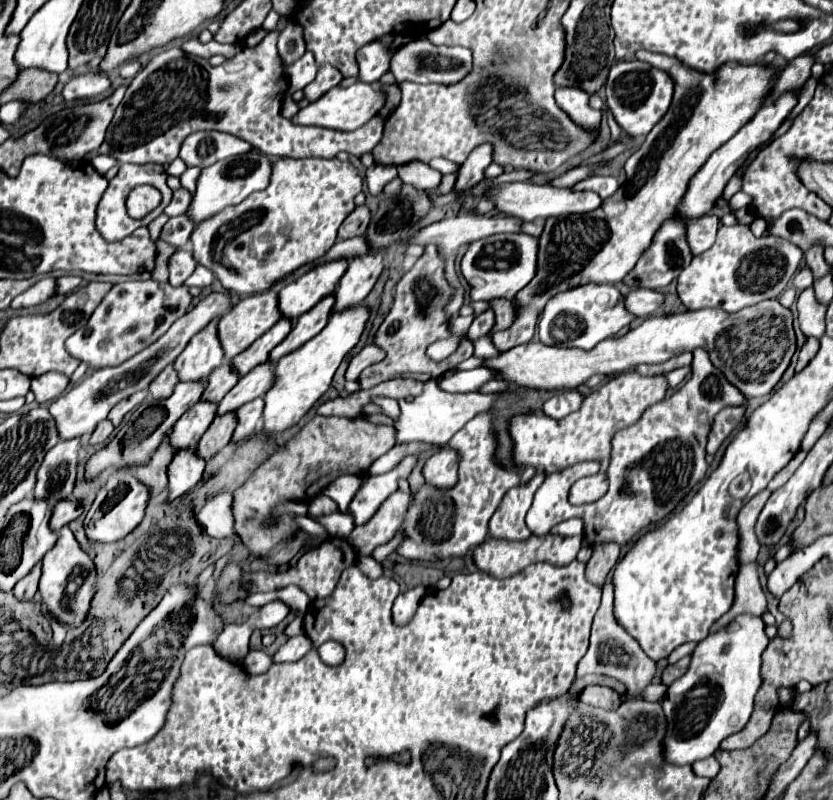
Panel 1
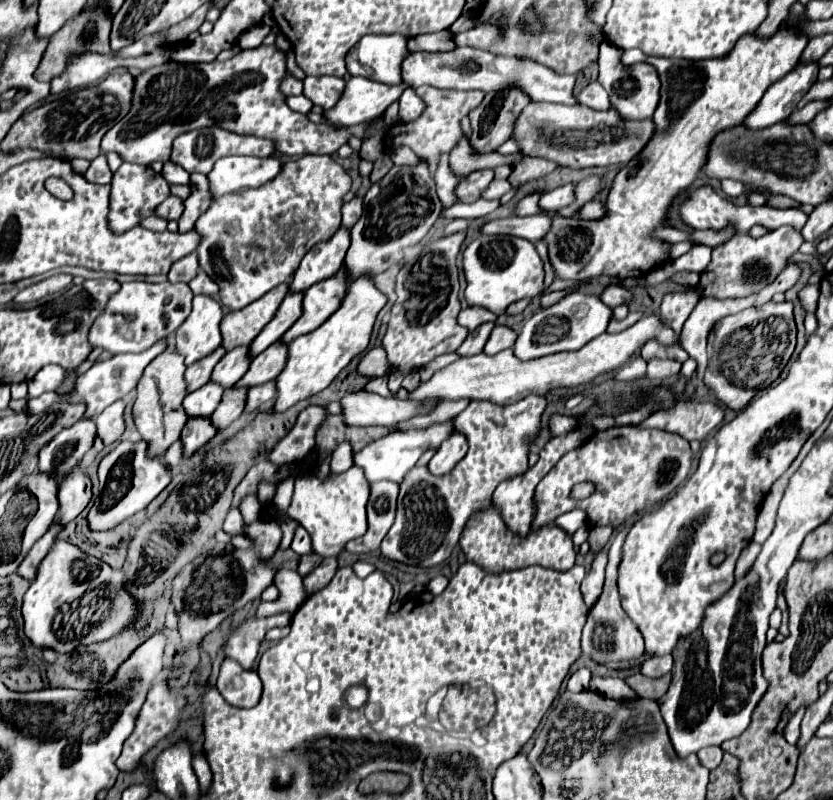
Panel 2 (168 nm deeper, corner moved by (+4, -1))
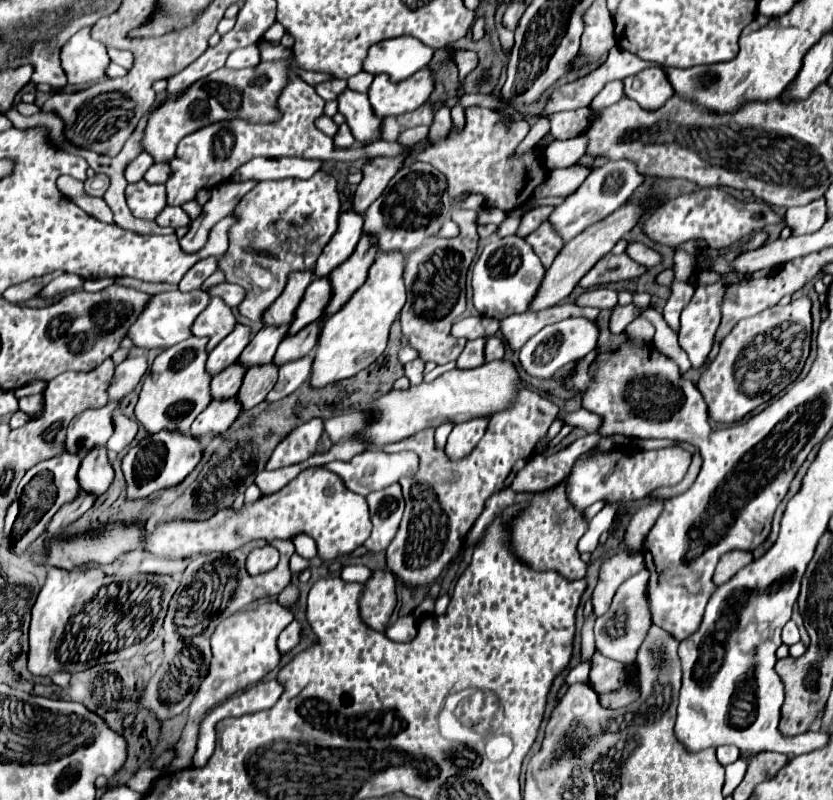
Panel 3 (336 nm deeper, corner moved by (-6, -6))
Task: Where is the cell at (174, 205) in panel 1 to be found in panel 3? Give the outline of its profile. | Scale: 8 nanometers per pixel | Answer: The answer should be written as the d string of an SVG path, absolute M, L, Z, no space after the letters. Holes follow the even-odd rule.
M167 207L167 209L163 209L163 213L159 213L159 217L155 221L161 227L173 227L173 229L191 223L189 215L181 207Z

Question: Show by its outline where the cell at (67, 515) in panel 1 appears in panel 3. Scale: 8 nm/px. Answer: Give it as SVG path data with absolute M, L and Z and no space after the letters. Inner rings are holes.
M95 447L87 453L87 457L81 461L77 481L83 493L95 495L95 497L101 497L109 489L113 481L113 469L107 459L105 447Z

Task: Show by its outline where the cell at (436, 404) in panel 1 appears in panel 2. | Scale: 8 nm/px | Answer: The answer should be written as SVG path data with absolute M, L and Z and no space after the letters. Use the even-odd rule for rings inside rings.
M445 422L445 424L435 424L427 430L409 430L409 432L391 432L371 444L367 444L361 452L353 454L353 464L363 468L365 478L369 482L379 482L379 480L391 480L391 482L401 482L401 478L415 466L415 462L419 460L419 456L427 450L427 448L439 448L443 440L449 438L453 430L453 422Z

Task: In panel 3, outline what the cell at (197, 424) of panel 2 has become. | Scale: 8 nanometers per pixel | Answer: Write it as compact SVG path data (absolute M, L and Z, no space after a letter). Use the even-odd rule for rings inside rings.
M235 399L211 401L209 407L191 425L191 435L195 439L205 437L207 433L221 435L221 433L225 433L233 425L237 415L239 415L239 403Z

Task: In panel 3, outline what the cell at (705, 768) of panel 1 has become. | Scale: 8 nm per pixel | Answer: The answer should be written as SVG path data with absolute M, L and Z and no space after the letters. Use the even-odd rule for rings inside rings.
M717 747L717 759L721 765L729 765L739 759L739 749L735 747Z

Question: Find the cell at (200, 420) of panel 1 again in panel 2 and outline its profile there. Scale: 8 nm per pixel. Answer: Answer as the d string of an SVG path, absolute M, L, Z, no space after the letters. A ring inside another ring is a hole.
M207 382L201 388L189 392L185 396L183 406L189 416L211 416L221 402L221 394L223 394L223 388L219 384Z

